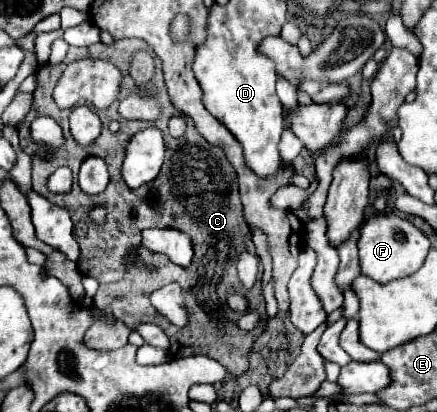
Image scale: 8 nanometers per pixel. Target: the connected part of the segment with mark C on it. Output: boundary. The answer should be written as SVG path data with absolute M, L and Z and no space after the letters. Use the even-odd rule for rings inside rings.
M127 39L127 41L115 41L113 45L91 45L91 47L71 47L67 61L63 61L61 65L43 65L43 69L39 71L37 77L37 89L35 89L35 103L31 113L25 117L23 125L19 127L19 145L21 149L33 157L35 163L39 163L39 159L35 157L37 151L37 143L31 139L29 133L29 125L37 115L51 115L61 127L65 127L63 137L65 137L65 145L61 149L57 149L53 153L53 159L43 163L43 167L33 167L33 191L43 195L45 199L49 199L51 203L65 207L71 213L73 225L75 225L75 237L77 243L81 247L81 261L79 261L79 269L83 275L89 275L93 279L99 281L99 289L93 297L93 305L103 309L107 303L111 305L115 317L119 317L125 323L141 323L141 321L149 321L159 325L163 331L169 331L165 323L165 317L161 317L151 305L149 305L149 295L159 289L161 285L165 285L165 281L179 281L183 287L185 297L189 299L189 313L191 313L191 321L185 329L177 329L169 339L171 339L171 353L175 357L183 357L183 355L195 355L195 353L203 353L209 355L213 359L217 359L233 377L241 377L247 369L249 369L249 351L253 349L255 339L245 339L243 331L237 327L229 327L231 323L235 323L243 313L233 311L227 305L227 291L233 289L241 289L241 281L237 277L237 257L243 251L253 253L255 247L253 243L247 243L251 239L251 229L243 219L243 205L239 199L239 187L237 187L237 173L233 169L233 165L227 165L227 157L223 153L223 149L219 149L217 145L207 143L195 129L193 123L189 123L187 133L183 139L173 139L167 133L165 137L165 145L167 145L167 157L163 163L163 169L159 173L157 179L153 179L153 183L141 185L139 189L129 189L127 183L121 177L121 165L125 159L125 147L129 143L129 139L139 133L141 129L145 129L151 125L151 121L129 121L129 119L121 119L121 115L117 113L117 103L109 105L107 109L99 111L99 117L105 125L103 129L103 137L99 139L99 145L91 145L91 149L79 149L79 145L75 145L75 141L71 141L69 133L67 133L67 113L69 111L59 111L59 107L53 101L53 89L57 79L61 77L63 69L67 63L75 61L75 59L105 59L111 61L115 65L119 65L119 69L123 73L129 73L129 65L133 59L135 51L151 51L149 45L145 41L139 39ZM119 119L121 123L121 131L119 133L111 133L107 129L107 125ZM87 157L99 157L107 163L109 173L111 173L111 183L105 189L105 193L99 195L85 195L79 185L77 185L77 173L81 163ZM57 167L69 167L73 171L73 187L69 193L51 193L47 189L47 179L49 175L57 169ZM153 197L159 199L159 205L153 207ZM93 205L103 205L107 207L107 217L103 221L103 227L95 225L89 219L89 209ZM149 227L175 227L185 231L191 239L193 239L193 247L195 247L195 255L193 255L193 263L191 267L183 269L175 263L171 263L165 255L161 253L151 253L141 245L141 231L149 229ZM131 253L137 253L137 261L139 263L125 263L125 259ZM143 263L155 267L157 271L147 271L143 269ZM197 271L199 271L199 289L197 289L197 299L195 295L187 295L187 291L191 287L197 285Z

